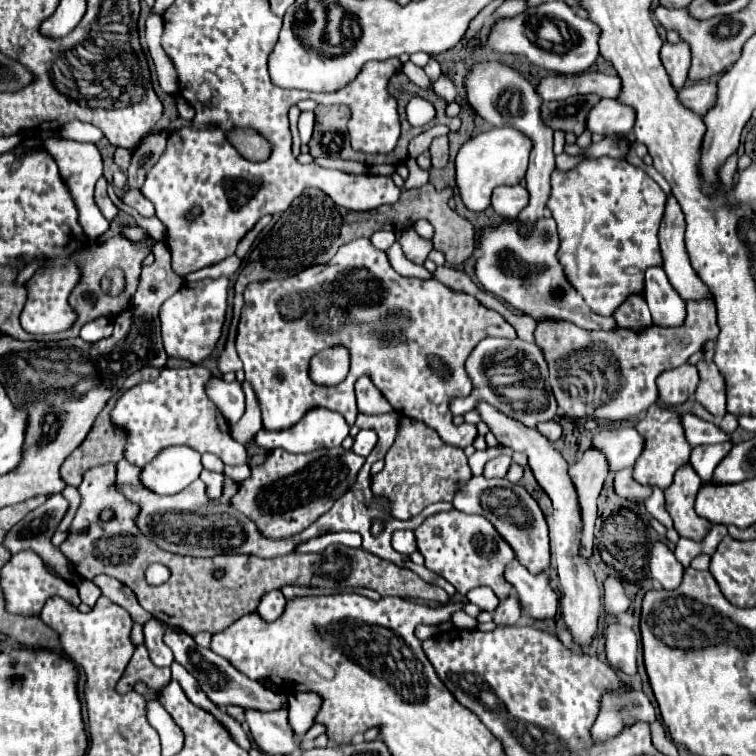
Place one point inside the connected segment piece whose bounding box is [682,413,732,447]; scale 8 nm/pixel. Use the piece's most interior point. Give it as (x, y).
(698, 432)

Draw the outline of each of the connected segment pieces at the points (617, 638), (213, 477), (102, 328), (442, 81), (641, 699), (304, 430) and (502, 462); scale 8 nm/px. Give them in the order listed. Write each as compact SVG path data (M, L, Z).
M610 623L606 627L606 655L608 663L626 673L636 675L638 671L638 639L630 627L624 627L620 623Z
M204 469L204 471L200 473L200 479L208 483L208 495L210 495L212 499L216 499L216 497L222 495L222 481L224 481L224 475L222 475L222 473L218 475L218 473L210 473L208 469Z
M98 317L90 323L86 323L80 331L80 337L88 343L96 343L100 339L106 339L112 335L112 319L110 317Z
M442 73L440 79L434 83L434 91L444 97L448 103L456 99L456 85L452 81L452 77L448 77L448 73Z
M630 691L630 695L606 695L602 699L602 711L592 727L594 739L610 739L626 723L634 723L634 719L642 719L646 723L654 723L656 711L650 699L642 691Z
M314 409L304 415L302 423L286 431L266 431L262 429L254 437L253 443L266 449L286 449L290 453L310 453L316 449L338 447L348 437L350 425L342 415L330 409Z
M498 455L494 459L490 459L484 467L484 477L486 479L494 479L494 477L506 477L508 467L510 467L512 459L508 455Z

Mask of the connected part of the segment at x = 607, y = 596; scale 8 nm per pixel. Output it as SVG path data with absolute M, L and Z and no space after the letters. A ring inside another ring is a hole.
M606 577L604 579L604 611L606 615L620 615L628 611L630 607L630 597L624 593L622 583L616 577Z

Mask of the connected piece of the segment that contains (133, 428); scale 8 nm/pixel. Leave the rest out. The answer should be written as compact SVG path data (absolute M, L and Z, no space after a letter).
M192 365L188 369L164 369L156 381L144 381L136 387L128 389L120 401L116 403L112 411L114 423L120 427L126 427L130 433L130 439L126 443L126 459L138 467L144 467L150 463L162 449L172 445L188 445L200 453L214 453L224 459L226 465L244 465L246 463L246 449L236 443L230 435L230 425L220 413L220 409L214 405L214 401L206 395L206 383L212 379L212 371L202 365Z

